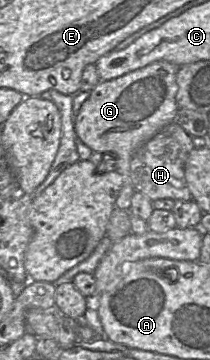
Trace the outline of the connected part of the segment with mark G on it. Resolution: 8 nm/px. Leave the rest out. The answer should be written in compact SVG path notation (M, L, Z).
M156 61L115 79L102 81L90 91L74 117L77 138L93 152L110 153L117 159L117 170L123 177L123 186L115 207L129 211L135 188L130 178L130 160L134 153L160 130L176 121L178 105L176 75L179 67Z

